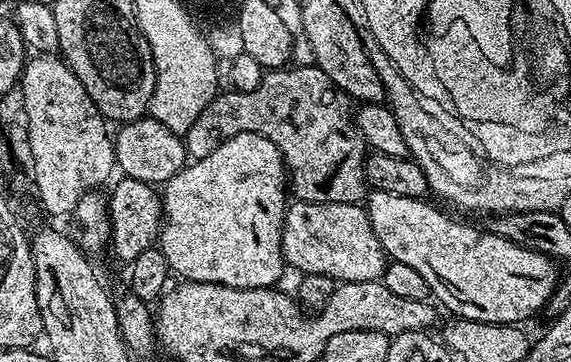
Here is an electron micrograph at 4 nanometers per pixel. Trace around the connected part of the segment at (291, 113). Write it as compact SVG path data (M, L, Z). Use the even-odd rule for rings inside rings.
M289 65L279 70L269 70L263 75L258 88L250 92L229 89L229 94L217 93L204 111L190 124L188 133L183 135L184 148L189 159L205 158L230 136L254 132L266 136L284 155L284 165L290 175L290 190L301 202L355 202L363 203L366 198L364 181L364 160L366 147L364 138L358 132L354 117L354 106L344 94L322 72L314 66Z

